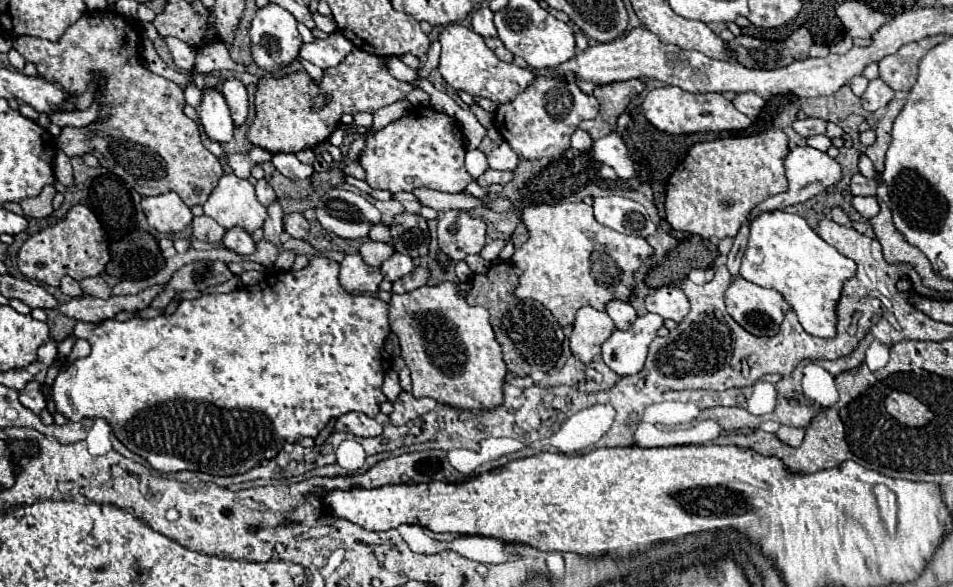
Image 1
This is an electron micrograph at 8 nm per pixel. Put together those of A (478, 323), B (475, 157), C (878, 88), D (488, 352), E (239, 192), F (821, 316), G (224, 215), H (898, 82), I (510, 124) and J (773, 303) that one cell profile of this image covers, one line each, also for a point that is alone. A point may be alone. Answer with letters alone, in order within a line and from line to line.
A D
B
C
E G
F
H
I
J

